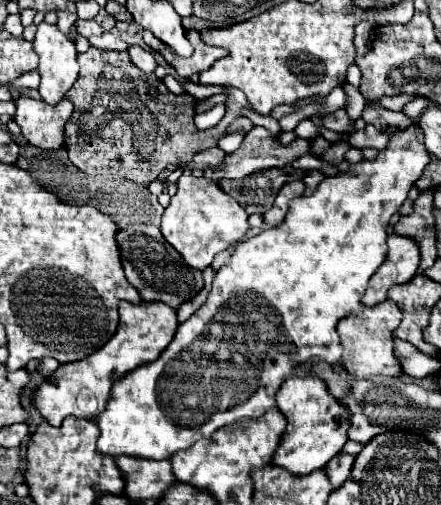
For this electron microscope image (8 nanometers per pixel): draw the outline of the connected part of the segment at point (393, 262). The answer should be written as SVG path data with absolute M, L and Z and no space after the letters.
M391 234L387 238L389 252L379 270L371 276L367 292L363 294L365 306L375 306L387 298L387 290L393 284L405 284L417 274L421 264L419 244L413 238Z

